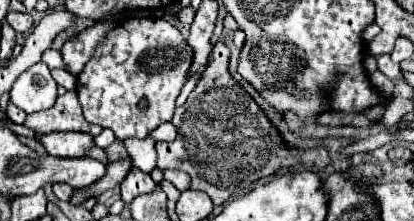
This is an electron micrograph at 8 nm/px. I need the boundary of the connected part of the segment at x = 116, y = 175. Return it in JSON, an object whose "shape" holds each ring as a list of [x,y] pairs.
{"shape":[[[128,157],[110,163],[108,169],[106,169],[106,175],[104,175],[102,179],[98,179],[96,183],[92,183],[90,187],[84,187],[84,189],[74,191],[72,203],[74,203],[74,205],[80,205],[80,203],[86,201],[88,197],[98,197],[98,195],[102,195],[104,191],[118,187],[118,185],[124,181],[124,175],[128,175],[128,169],[132,169],[132,159],[128,159]]]}

